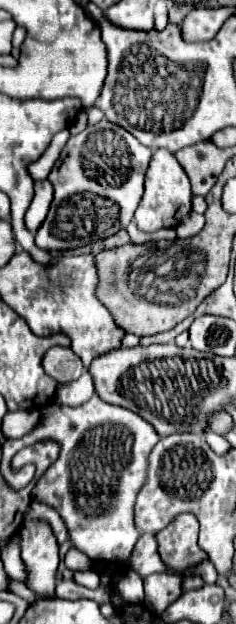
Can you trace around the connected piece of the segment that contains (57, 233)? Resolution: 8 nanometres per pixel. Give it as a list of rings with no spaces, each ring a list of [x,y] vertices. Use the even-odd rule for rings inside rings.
[[[106,119],[96,125],[88,125],[80,135],[70,137],[62,157],[50,171],[48,179],[52,183],[44,179],[34,185],[36,193],[24,219],[32,233],[40,227],[36,231],[35,244],[46,251],[58,251],[64,247],[74,249],[112,237],[124,229],[132,221],[144,193],[144,173],[150,157],[152,149],[140,145],[140,141],[136,141],[136,137],[132,137],[126,129]],[[48,207],[50,217],[46,217]]]

